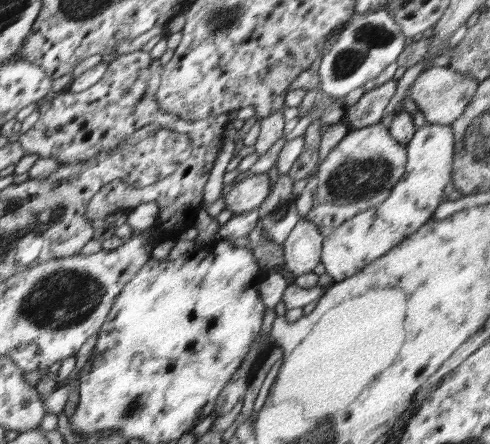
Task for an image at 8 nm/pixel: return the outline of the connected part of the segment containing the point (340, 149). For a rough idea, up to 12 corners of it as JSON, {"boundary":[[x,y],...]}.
{"boundary":[[384,121],[349,130],[318,164],[315,204],[373,198],[407,147]]}

